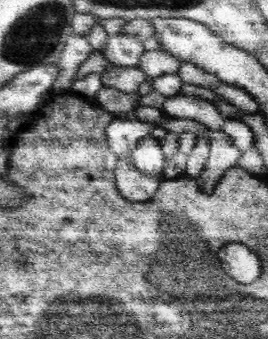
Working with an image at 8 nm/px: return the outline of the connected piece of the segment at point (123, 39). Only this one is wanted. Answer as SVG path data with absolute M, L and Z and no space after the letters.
M126 33L109 35L101 53L107 57L107 61L115 67L135 67L145 54L143 40L137 40L135 36Z

